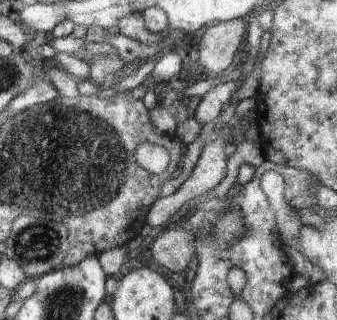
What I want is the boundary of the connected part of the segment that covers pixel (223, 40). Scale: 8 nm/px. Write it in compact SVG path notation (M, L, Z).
M239 18L213 23L196 36L194 59L209 76L218 76L218 72L224 72L233 64L232 58L246 32L246 21Z

